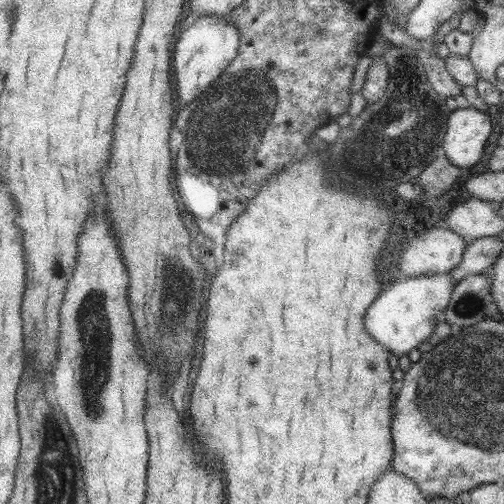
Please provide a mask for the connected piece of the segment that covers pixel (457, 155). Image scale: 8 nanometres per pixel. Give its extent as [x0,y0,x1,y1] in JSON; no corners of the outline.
[443,107,491,168]

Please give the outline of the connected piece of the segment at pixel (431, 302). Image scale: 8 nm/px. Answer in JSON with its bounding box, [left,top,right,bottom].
[363,273,454,354]

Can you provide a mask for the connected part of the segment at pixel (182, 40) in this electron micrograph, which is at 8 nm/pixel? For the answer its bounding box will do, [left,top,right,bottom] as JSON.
[172,15,239,106]

